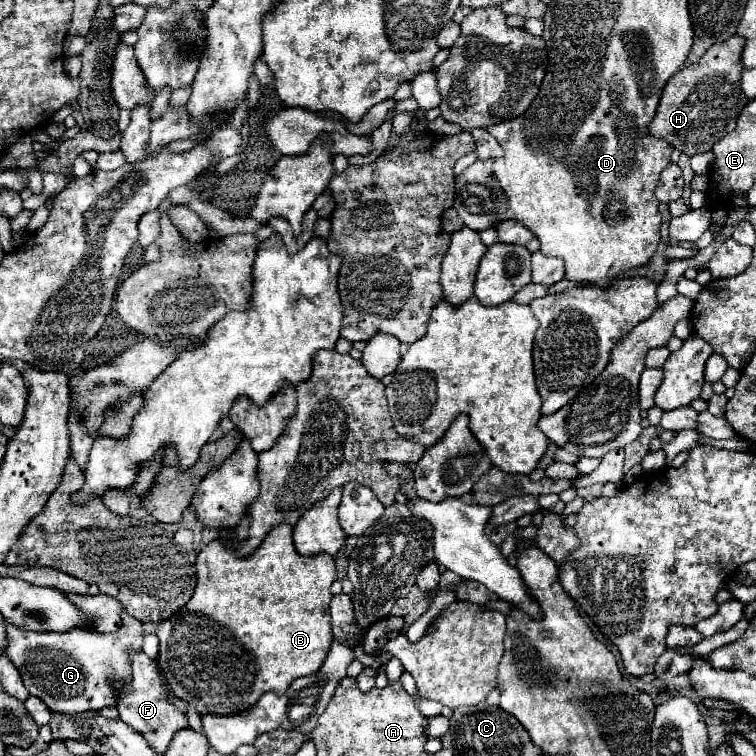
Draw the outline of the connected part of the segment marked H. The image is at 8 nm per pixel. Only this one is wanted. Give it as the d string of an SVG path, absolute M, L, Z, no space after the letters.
M734 35L724 43L712 45L712 49L708 49L700 61L678 71L676 77L664 85L656 115L650 123L650 135L668 141L682 155L692 157L710 151L714 143L730 133L736 127L740 111L748 103L740 87L742 47L744 39Z

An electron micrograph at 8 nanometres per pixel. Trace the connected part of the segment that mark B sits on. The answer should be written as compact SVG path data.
M278 525L246 559L238 559L224 541L210 541L196 561L198 585L192 599L170 619L158 625L158 663L176 697L190 703L200 715L234 715L250 709L268 693L286 693L298 677L312 675L324 663L332 643L328 603L330 585L336 581L332 557L300 557L292 545L292 529Z

